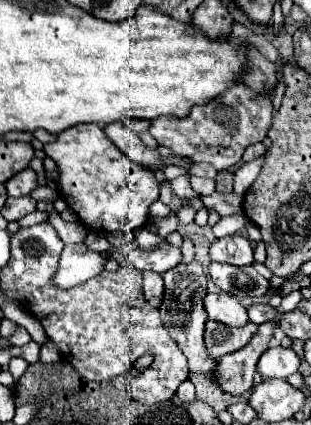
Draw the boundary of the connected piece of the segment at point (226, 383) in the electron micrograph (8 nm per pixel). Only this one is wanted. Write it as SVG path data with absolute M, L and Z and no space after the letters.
M268 321L258 327L256 337L252 337L250 345L234 351L230 355L222 355L216 359L216 367L210 373L210 381L216 383L226 395L242 395L252 387L252 379L256 373L256 365L260 355L268 349L268 341L272 333L278 329L274 321Z

